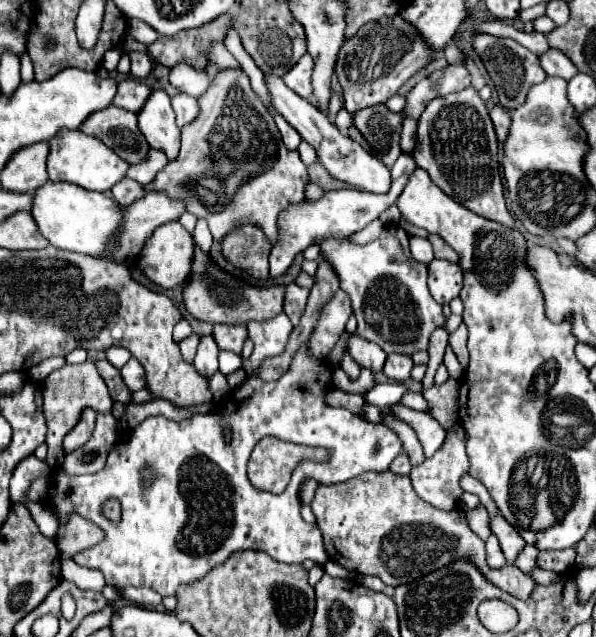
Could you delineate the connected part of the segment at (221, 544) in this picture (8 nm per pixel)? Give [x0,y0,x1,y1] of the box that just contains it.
[49,313,401,595]

